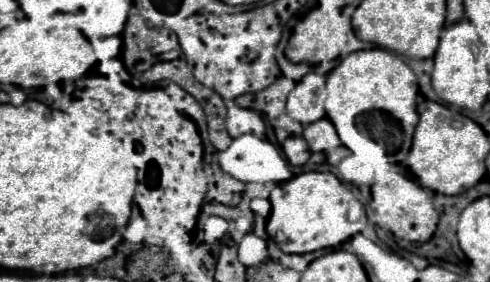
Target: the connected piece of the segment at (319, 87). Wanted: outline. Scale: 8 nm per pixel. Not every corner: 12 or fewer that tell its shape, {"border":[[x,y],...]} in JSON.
{"border":[[312,71],[290,91],[286,113],[308,125],[326,115],[326,77]]}

